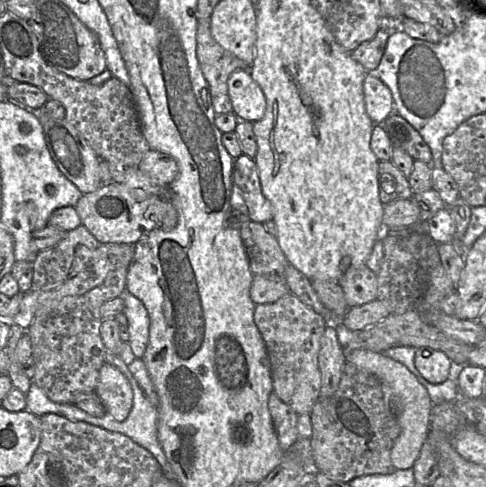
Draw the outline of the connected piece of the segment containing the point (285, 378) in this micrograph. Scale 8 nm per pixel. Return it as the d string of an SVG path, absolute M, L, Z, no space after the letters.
M291 292L275 302L256 305L254 322L266 344L273 392L297 414L310 414L320 396L318 354L328 322Z

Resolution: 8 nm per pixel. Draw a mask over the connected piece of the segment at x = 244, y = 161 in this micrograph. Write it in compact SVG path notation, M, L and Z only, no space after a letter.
M241 154L234 159L232 172L231 208L248 215L261 224L273 220L273 209L264 196L254 158Z

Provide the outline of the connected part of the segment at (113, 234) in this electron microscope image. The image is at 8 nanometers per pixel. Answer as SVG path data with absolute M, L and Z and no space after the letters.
M116 182L103 183L96 191L83 194L75 209L84 226L100 244L125 243L134 245L148 232L160 228L169 208L169 198L147 195Z

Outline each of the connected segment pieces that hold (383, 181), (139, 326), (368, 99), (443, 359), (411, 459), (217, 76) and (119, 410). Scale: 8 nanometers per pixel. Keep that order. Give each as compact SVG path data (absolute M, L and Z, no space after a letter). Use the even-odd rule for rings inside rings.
M380 161L378 169L379 196L383 204L396 199L412 198L408 178L392 163Z
M124 291L120 296L124 300L123 313L128 319L129 341L134 356L142 359L149 341L150 318L143 302Z
M368 72L363 82L366 112L375 124L381 124L393 112L393 96L376 72Z
M427 346L417 348L415 366L432 384L442 383L455 374L455 367L449 357L444 352Z
M358 348L346 352L346 361L374 374L381 382L385 397L390 401L398 417L401 432L391 450L391 461L395 469L413 467L429 432L429 416L432 402L426 388L403 364L381 352Z
M210 18L198 20L197 58L209 85L214 111L216 114L233 112L228 78L235 70L249 70L250 66L213 38Z
M105 362L100 369L96 393L107 413L124 421L133 405L133 390L128 379L113 365Z

